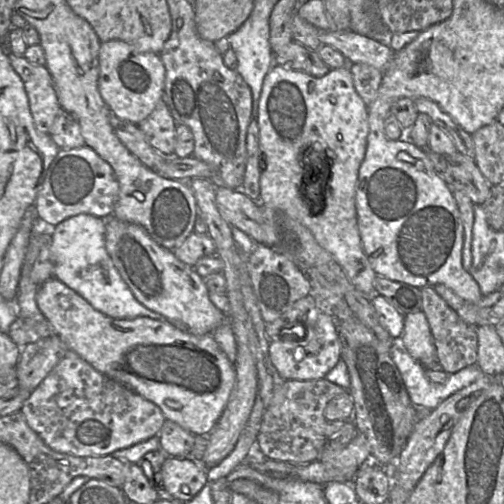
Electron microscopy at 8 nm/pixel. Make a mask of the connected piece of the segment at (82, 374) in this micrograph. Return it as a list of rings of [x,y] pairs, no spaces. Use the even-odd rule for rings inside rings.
[[[68,350],[31,392],[21,412],[48,447],[80,457],[109,456],[145,441],[158,435],[166,420],[156,404],[106,377]]]

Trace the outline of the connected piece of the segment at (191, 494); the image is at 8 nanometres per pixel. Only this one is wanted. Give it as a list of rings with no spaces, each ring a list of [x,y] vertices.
[[[168,457],[161,468],[162,488],[173,499],[190,502],[207,484],[207,470],[187,457]]]

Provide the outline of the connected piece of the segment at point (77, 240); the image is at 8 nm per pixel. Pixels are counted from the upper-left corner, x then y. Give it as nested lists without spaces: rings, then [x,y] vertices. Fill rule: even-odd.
[[[90,214],[70,217],[51,228],[51,254],[54,274],[69,288],[87,300],[98,311],[118,319],[148,317],[164,320],[164,317],[141,304],[116,269],[106,250],[106,221]]]

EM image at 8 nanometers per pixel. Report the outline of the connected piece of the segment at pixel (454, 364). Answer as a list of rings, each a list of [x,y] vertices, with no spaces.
[[[434,287],[420,288],[422,298],[422,310],[426,315],[434,344],[437,351],[438,363],[448,374],[455,373],[466,366],[477,363],[478,336],[476,328],[465,323],[459,315],[441,298]]]

